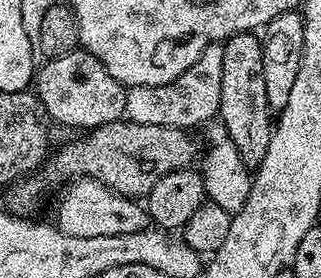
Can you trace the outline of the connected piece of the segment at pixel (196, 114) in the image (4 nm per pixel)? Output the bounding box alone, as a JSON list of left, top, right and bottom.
[125,43,223,130]

